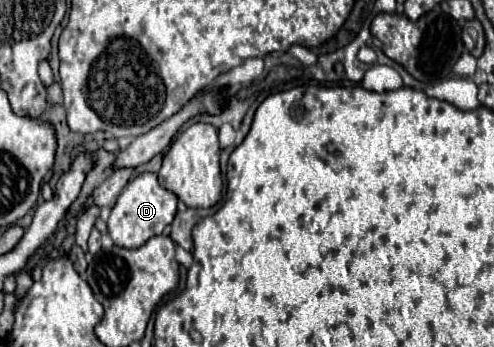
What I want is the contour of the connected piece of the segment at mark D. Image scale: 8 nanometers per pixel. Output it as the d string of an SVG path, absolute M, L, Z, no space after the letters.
M145 172L133 178L125 190L119 194L115 206L111 208L111 216L107 220L109 236L117 246L123 248L139 248L143 246L151 236L157 236L169 226L177 212L177 196L173 192L167 192L159 186L157 174Z

